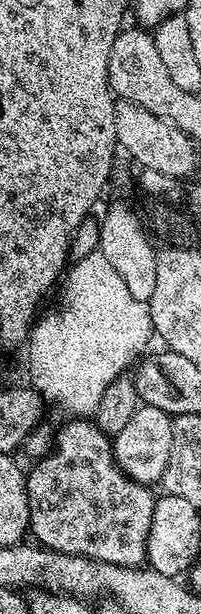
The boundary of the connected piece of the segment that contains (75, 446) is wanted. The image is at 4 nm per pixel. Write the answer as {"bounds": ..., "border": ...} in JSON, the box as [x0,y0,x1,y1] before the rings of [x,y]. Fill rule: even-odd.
{"bounds":[27,419,156,568],"border":[[[80,419],[84,420],[72,420],[69,424],[62,425],[60,433],[56,436],[56,445],[53,446],[52,453],[50,453],[49,456],[42,457],[32,469],[30,467],[27,469],[28,505],[30,506],[28,527],[31,535],[36,535],[34,540],[37,545],[53,548],[55,552],[71,552],[73,556],[86,556],[89,560],[94,560],[102,564],[117,564],[123,568],[141,567],[148,558],[146,554],[146,538],[150,530],[150,518],[154,512],[154,506],[156,505],[156,496],[149,485],[134,482],[121,470],[112,453],[112,440],[109,436],[91,419]]]}

